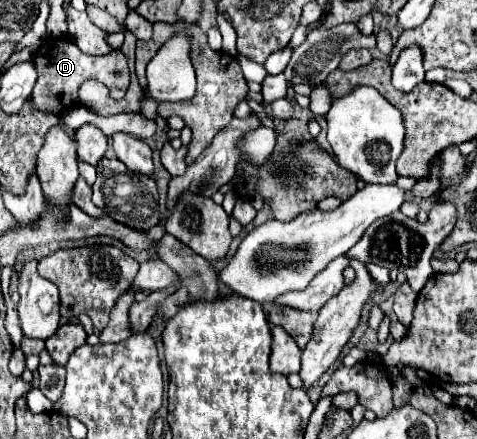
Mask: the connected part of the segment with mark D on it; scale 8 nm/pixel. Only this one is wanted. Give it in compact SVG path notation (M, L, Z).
M69 37L45 39L45 45L39 47L33 63L37 67L39 79L35 83L31 97L39 109L57 111L57 103L61 103L63 107L77 105L77 89L87 79L95 79L107 85L113 99L121 99L129 87L129 65L121 51L111 51L107 55L89 57L89 55L83 55Z

